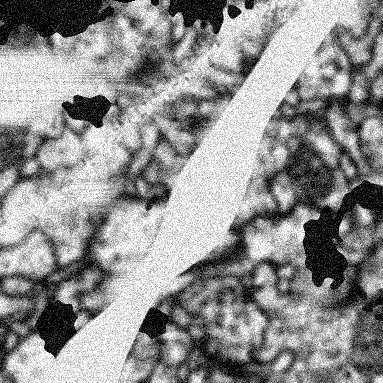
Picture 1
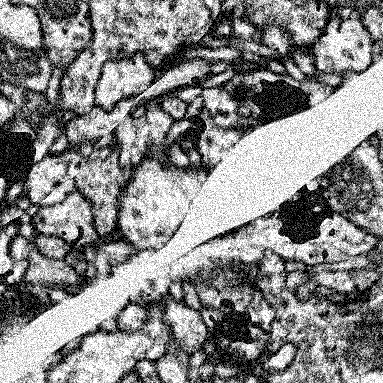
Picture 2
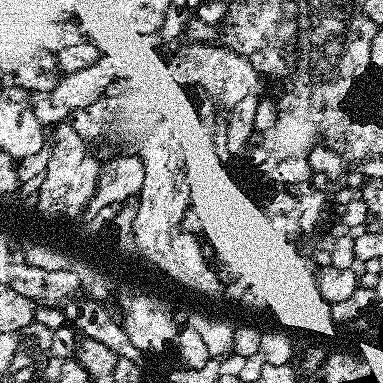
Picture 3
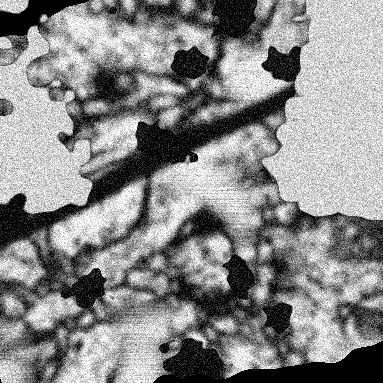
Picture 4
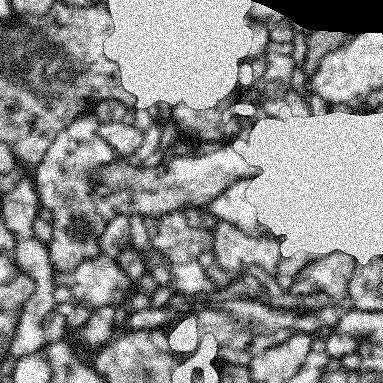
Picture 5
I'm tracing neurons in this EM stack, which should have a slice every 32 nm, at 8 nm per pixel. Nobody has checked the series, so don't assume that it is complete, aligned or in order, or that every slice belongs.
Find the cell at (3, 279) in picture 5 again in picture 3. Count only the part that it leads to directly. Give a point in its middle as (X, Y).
(69, 59)

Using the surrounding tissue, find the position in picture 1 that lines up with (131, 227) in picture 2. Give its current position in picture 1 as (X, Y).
(97, 255)

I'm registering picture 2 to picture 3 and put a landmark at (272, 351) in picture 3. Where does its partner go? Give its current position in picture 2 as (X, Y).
(37, 271)

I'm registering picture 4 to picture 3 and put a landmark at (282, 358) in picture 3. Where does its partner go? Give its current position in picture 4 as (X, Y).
(31, 322)

